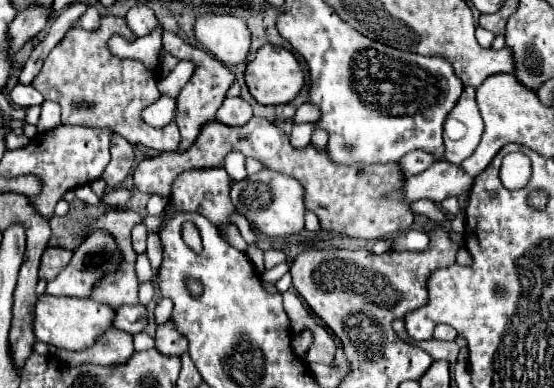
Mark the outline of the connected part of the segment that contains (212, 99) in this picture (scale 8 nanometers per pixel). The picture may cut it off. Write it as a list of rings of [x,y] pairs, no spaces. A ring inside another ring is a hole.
[[[164,31],[164,47],[162,49],[164,51],[170,51],[172,55],[176,55],[176,59],[188,59],[188,61],[194,61],[196,63],[196,73],[192,75],[192,79],[180,91],[180,95],[178,95],[178,109],[176,109],[176,123],[178,123],[180,133],[182,133],[180,147],[176,151],[178,153],[184,153],[196,141],[196,137],[200,135],[200,129],[206,123],[214,121],[216,111],[218,111],[218,107],[222,105],[222,101],[226,97],[226,91],[230,89],[230,85],[234,83],[236,77],[234,77],[234,73],[228,67],[218,65],[218,61],[214,61],[214,57],[210,57],[206,51],[196,49],[194,45],[186,43],[176,33]]]

